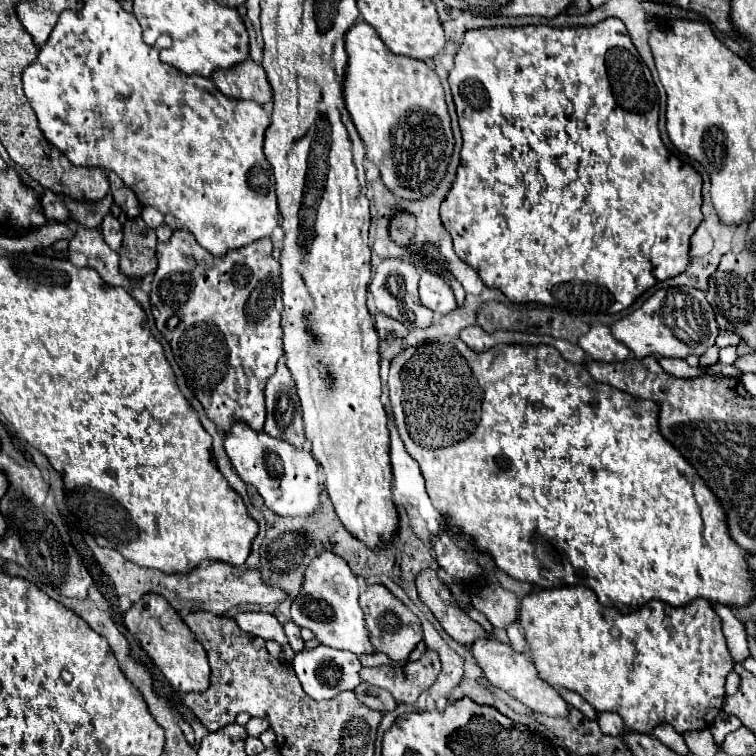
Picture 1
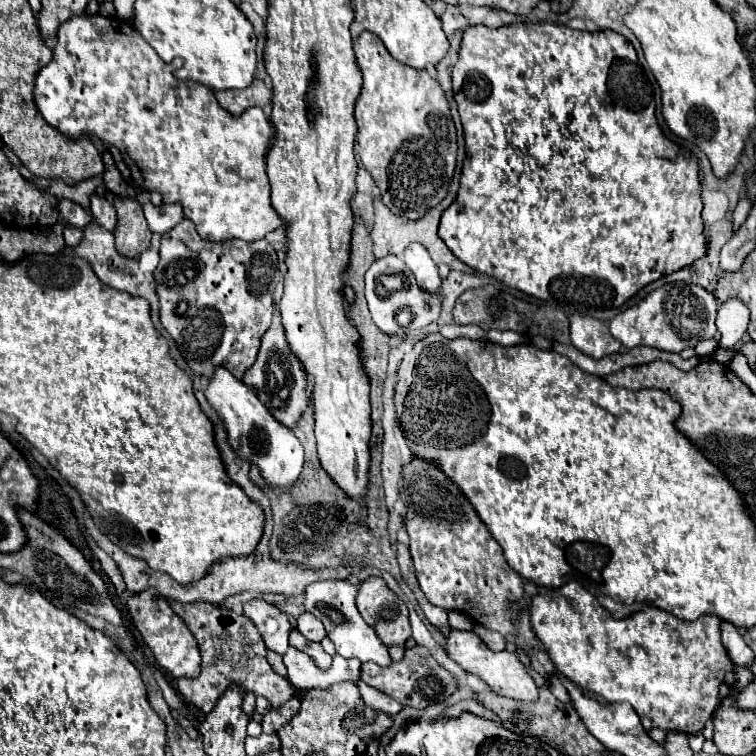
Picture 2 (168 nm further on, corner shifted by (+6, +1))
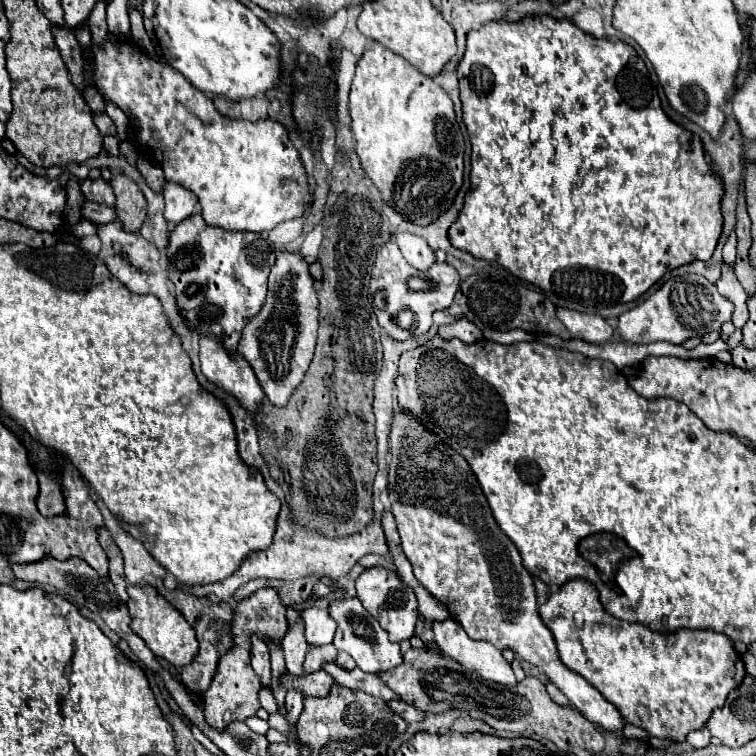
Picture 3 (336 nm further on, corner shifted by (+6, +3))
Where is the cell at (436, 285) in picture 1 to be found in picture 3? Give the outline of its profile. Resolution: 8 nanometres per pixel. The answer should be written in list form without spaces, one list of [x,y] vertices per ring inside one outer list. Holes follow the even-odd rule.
[[[396,232],[394,240],[402,252],[402,256],[418,270],[430,268],[434,262],[434,250],[428,246],[428,242],[416,234],[410,232]]]

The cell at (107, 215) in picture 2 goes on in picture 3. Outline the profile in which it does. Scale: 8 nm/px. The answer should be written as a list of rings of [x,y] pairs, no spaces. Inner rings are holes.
[[[86,178],[86,180],[82,180],[82,192],[84,192],[86,200],[90,200],[90,202],[114,206],[114,192],[112,192],[112,186],[110,186],[104,178],[98,178],[98,180]]]

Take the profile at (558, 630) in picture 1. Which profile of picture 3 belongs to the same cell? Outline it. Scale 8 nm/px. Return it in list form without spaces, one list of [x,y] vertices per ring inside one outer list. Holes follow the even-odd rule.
[[[576,578],[566,582],[562,590],[550,594],[548,602],[540,606],[540,616],[554,634],[560,660],[570,670],[584,676],[608,702],[612,702],[626,722],[646,730],[648,736],[684,742],[688,732],[698,730],[708,722],[712,710],[722,708],[730,690],[742,684],[746,676],[744,662],[728,636],[710,630],[678,630],[664,636],[654,634],[640,624],[620,624],[606,616],[598,590],[588,580]],[[642,632],[648,634],[650,642],[642,638]]]

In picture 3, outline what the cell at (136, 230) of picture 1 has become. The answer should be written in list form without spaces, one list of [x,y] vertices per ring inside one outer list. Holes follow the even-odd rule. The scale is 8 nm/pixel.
[[[118,174],[110,180],[116,194],[116,214],[126,232],[138,232],[146,216],[146,198],[138,184],[126,174]]]

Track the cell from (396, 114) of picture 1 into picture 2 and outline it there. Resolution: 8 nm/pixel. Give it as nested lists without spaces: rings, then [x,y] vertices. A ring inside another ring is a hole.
[[[364,30],[356,38],[354,54],[364,78],[362,92],[354,108],[354,118],[358,124],[358,158],[364,164],[364,168],[372,174],[376,186],[380,188],[382,202],[394,214],[410,220],[422,218],[422,214],[426,214],[430,206],[436,206],[446,196],[456,166],[456,128],[450,116],[450,106],[446,102],[444,90],[426,70],[414,70],[412,66],[406,66],[390,58],[390,52],[382,46],[382,40],[372,32]]]

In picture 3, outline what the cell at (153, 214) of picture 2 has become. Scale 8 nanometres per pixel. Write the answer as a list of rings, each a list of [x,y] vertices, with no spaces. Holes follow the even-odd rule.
[[[168,180],[164,182],[164,200],[166,200],[164,218],[170,224],[180,224],[184,218],[194,214],[198,208],[198,198],[194,196],[194,192],[178,184],[172,184]]]

